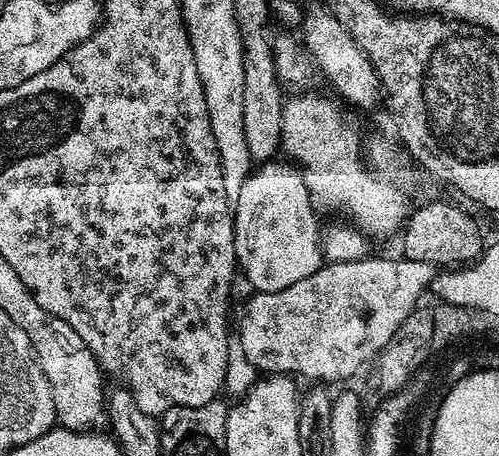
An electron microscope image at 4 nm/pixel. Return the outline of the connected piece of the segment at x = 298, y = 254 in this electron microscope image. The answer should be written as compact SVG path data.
M265 162L260 165L245 180L245 185L242 188L241 195L237 199L235 206L235 217L233 220L233 233L235 234L235 250L237 251L237 262L240 271L249 279L250 289L258 292L278 292L287 286L295 286L295 282L299 282L303 278L307 278L311 274L315 274L318 268L322 267L323 259L321 260L321 228L317 225L318 209L314 207L309 199L309 191L305 185L305 178L300 171L292 163L284 162L285 164L277 164L278 162Z

